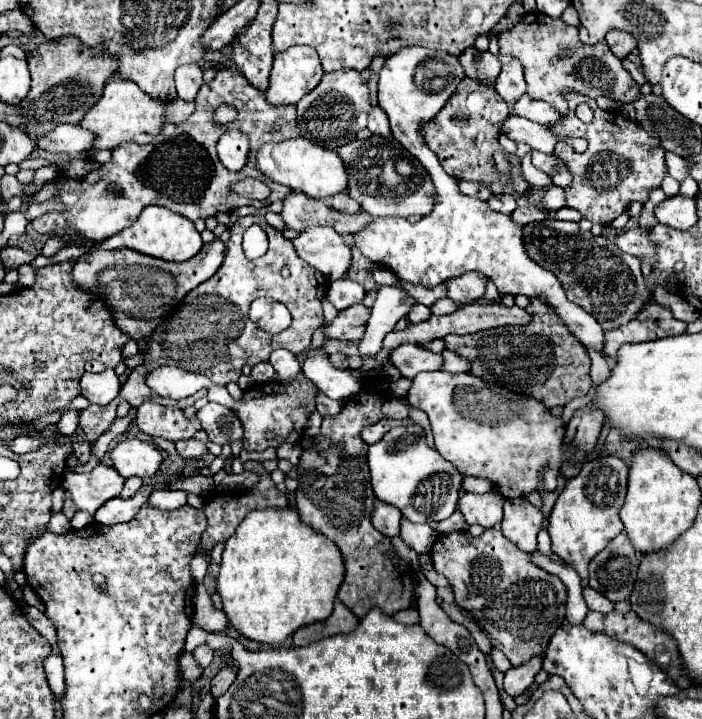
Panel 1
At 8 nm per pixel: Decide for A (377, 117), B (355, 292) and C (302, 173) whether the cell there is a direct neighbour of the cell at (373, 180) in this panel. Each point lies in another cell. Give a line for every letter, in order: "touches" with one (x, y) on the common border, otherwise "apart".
A: touches (381, 136)
B: apart
C: touches (345, 167)

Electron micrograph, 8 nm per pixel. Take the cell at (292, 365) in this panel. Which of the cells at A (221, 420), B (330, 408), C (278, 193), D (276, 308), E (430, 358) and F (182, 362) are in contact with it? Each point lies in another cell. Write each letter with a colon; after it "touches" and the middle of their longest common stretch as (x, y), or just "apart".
A: apart
B: apart
C: apart
D: apart
E: apart
F: touches (285, 349)

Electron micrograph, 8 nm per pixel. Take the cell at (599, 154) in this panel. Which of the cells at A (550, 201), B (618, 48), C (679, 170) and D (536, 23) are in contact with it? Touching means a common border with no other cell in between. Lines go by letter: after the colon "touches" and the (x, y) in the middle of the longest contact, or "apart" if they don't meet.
A: touches (564, 197)
B: apart
C: touches (664, 163)
D: touches (573, 91)

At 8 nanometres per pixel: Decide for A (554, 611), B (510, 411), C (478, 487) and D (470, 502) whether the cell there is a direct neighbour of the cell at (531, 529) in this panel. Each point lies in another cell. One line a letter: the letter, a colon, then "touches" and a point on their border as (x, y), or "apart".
A: touches (513, 543)
B: touches (516, 497)
C: apart
D: touches (502, 512)

